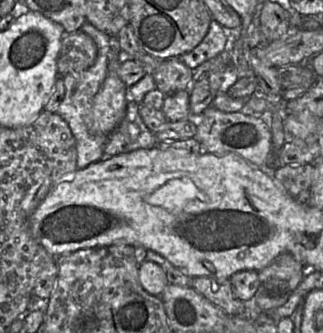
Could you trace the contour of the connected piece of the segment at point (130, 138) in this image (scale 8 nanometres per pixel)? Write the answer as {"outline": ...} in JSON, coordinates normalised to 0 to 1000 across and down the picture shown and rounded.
{"outline":[[[396,303],[378,366],[331,405],[319,477],[424,447],[486,441],[483,399],[449,375],[430,339],[433,312]]]}

